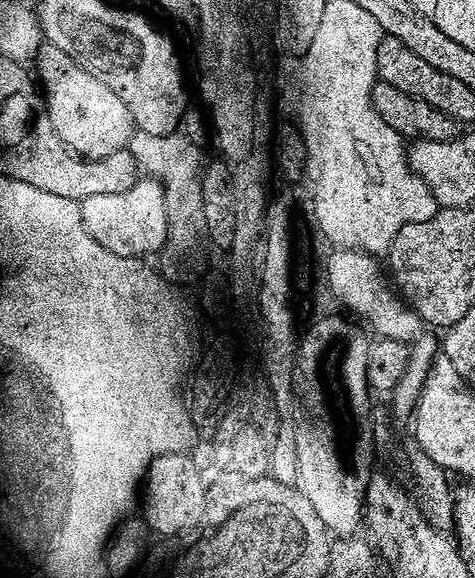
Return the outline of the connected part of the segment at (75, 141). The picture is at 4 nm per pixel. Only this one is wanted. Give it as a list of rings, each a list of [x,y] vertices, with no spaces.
[[[43,42],[38,49],[36,79],[46,100],[46,116],[52,121],[52,129],[61,137],[71,152],[84,159],[103,159],[123,150],[130,142],[136,128],[128,113],[128,105],[116,97],[104,81],[92,77],[88,69],[76,65],[64,49]]]

